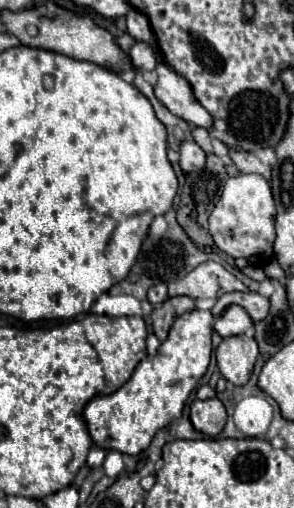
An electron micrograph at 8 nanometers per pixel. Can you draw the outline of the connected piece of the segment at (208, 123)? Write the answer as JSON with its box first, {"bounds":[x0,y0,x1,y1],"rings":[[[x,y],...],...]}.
{"bounds":[154,52,214,130],"rings":[[[158,52],[158,66],[156,66],[156,72],[158,72],[158,84],[154,86],[154,92],[156,92],[156,98],[172,112],[176,114],[178,118],[194,124],[194,126],[200,126],[200,128],[206,128],[210,130],[214,126],[214,118],[212,114],[202,106],[198,104],[198,100],[194,98],[192,94],[192,88],[190,84],[178,76],[160,56]]]}

